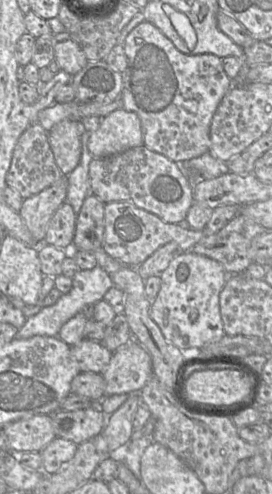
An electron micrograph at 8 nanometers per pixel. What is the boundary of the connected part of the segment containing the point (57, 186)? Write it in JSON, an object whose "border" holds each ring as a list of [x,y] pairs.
{"border":[[[62,176],[51,187],[23,200],[18,212],[37,242],[45,242],[47,226],[52,216],[66,202],[67,188],[67,176]]]}

